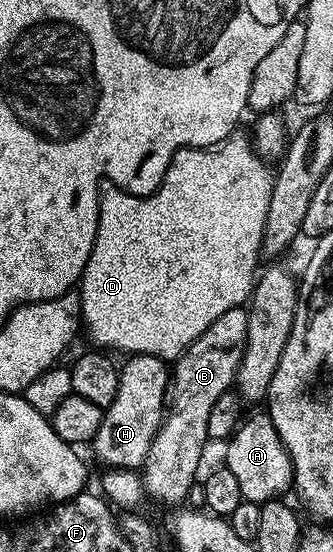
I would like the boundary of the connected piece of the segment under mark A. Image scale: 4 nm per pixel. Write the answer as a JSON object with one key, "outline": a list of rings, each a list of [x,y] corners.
{"outline":[[[261,412],[254,418],[247,418],[234,429],[228,439],[229,447],[225,450],[223,466],[235,475],[244,501],[264,504],[280,499],[284,495],[281,493],[293,486],[293,462],[268,413]]]}

